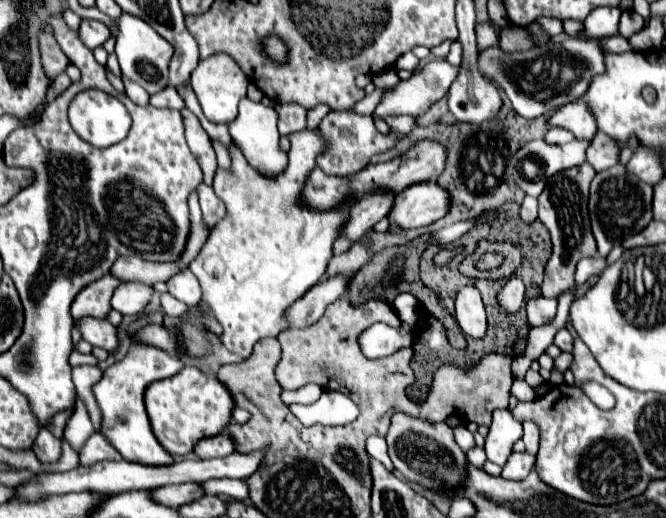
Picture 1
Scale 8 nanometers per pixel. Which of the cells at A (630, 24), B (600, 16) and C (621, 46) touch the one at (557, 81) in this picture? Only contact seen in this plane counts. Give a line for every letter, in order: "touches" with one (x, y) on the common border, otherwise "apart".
A: apart
B: touches (589, 37)
C: touches (602, 46)

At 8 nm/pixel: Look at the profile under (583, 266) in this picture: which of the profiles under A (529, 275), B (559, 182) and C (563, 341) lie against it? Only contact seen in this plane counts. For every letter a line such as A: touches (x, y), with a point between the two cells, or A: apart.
A: apart
B: touches (576, 265)
C: apart

